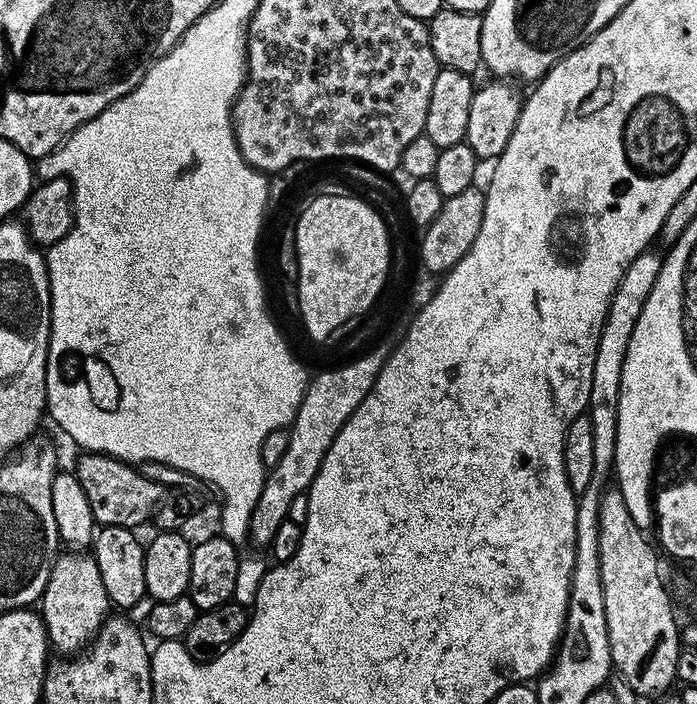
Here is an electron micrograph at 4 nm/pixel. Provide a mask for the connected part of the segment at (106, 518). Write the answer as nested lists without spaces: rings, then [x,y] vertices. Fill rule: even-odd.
[[[89,452],[81,455],[81,460],[74,467],[74,473],[85,491],[86,499],[93,511],[95,523],[100,526],[122,526],[133,530],[139,529],[139,524],[144,524],[153,519],[156,509],[160,507],[161,500],[166,495],[166,489],[158,482],[150,482],[150,478],[143,476],[139,467],[123,460],[115,460],[113,456],[103,456],[100,452]]]

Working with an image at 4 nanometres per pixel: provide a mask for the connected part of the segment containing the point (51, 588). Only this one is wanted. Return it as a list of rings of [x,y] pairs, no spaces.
[[[68,550],[52,563],[46,590],[38,601],[38,611],[48,630],[48,642],[60,652],[76,654],[96,639],[97,632],[110,615],[106,586],[98,574],[96,559],[84,550]]]

